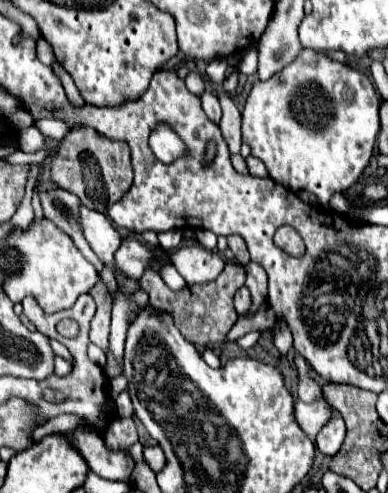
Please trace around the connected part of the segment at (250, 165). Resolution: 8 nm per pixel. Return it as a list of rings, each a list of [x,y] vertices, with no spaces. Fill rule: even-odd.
[[[247,156],[247,170],[249,170],[249,174],[251,176],[267,176],[267,170],[265,170],[265,164],[259,160],[259,158],[255,158],[255,156]]]

